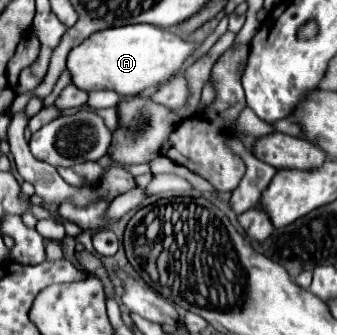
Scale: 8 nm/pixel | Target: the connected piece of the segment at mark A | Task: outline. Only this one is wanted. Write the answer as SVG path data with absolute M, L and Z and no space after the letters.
M134 24L100 30L68 52L66 68L76 88L84 92L112 90L120 96L142 94L154 84L164 84L194 52L196 44L152 24Z

